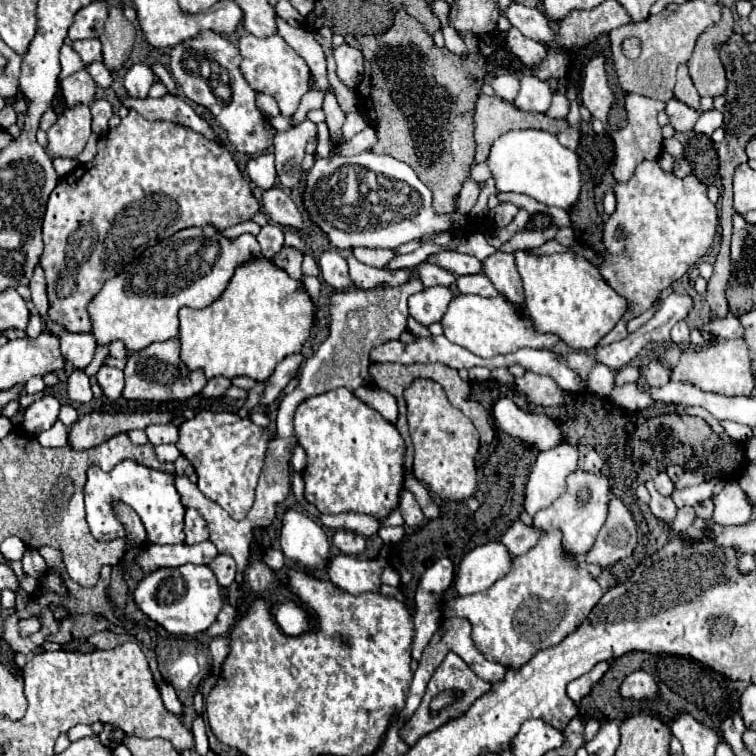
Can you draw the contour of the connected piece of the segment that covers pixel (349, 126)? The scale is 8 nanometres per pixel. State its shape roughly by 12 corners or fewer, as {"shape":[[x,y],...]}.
{"shape":[[360,111],[346,113],[340,141],[368,127]]}

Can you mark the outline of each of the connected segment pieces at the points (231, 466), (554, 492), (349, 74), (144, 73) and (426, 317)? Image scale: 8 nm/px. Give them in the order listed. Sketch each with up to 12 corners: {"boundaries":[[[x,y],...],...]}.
{"boundaries":[[[200,411],[176,447],[198,489],[244,519],[268,431]],[[578,447],[538,453],[524,509],[534,517],[564,493],[578,469]],[[350,45],[334,51],[336,75],[356,87],[364,73],[362,53]],[[134,63],[124,87],[128,97],[146,99],[154,73],[144,63]],[[430,287],[408,297],[408,313],[420,325],[440,321],[452,291]]]}

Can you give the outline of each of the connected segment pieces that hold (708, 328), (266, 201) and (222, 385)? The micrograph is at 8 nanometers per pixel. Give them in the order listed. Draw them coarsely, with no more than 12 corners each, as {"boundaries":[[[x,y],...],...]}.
{"boundaries":[[[732,313],[708,319],[700,327],[720,339],[736,339],[744,333]],[[282,189],[262,193],[272,223],[304,227],[298,207]],[[216,377],[206,383],[202,395],[218,399],[230,387],[226,377]]]}

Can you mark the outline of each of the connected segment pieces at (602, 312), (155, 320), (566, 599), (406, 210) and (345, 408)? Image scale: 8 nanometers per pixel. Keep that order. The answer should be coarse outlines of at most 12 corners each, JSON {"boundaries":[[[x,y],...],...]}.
{"boundaries":[[[572,249],[516,251],[526,313],[596,347],[628,301]],[[210,225],[148,247],[88,303],[96,345],[178,337],[254,235]],[[560,531],[508,575],[448,599],[488,661],[520,669],[588,617],[604,589]],[[314,155],[302,199],[338,249],[464,231],[406,163]],[[340,387],[294,413],[308,503],[384,519],[404,441]]]}

